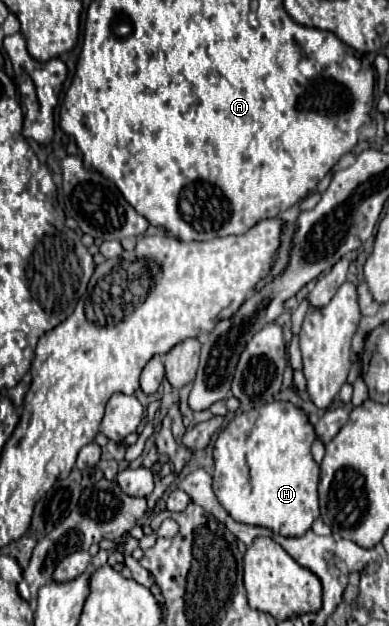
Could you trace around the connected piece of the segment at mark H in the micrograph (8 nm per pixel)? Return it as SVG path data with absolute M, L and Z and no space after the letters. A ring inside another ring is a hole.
M270 402L236 414L214 442L214 492L226 512L238 522L264 526L282 536L302 536L306 530L310 530L312 522L320 515L320 467L310 452L314 438L316 434L312 424L308 424L304 412L294 408L290 402Z

